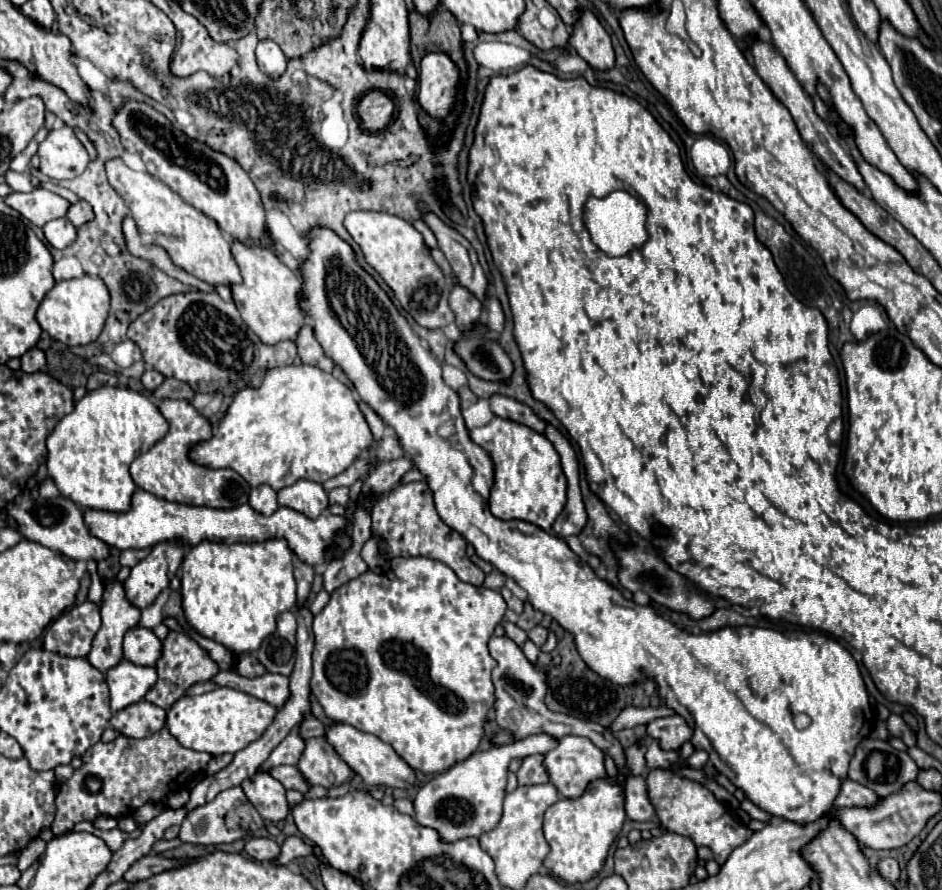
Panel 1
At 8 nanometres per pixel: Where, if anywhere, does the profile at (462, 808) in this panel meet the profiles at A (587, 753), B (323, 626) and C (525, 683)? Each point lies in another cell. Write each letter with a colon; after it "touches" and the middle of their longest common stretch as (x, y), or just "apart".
A: touches (552, 748)
B: touches (455, 764)
C: touches (535, 734)

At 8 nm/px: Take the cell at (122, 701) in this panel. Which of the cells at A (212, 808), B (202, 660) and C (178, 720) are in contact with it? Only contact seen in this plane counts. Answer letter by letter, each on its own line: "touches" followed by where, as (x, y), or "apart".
A: apart
B: touches (153, 684)
C: apart

